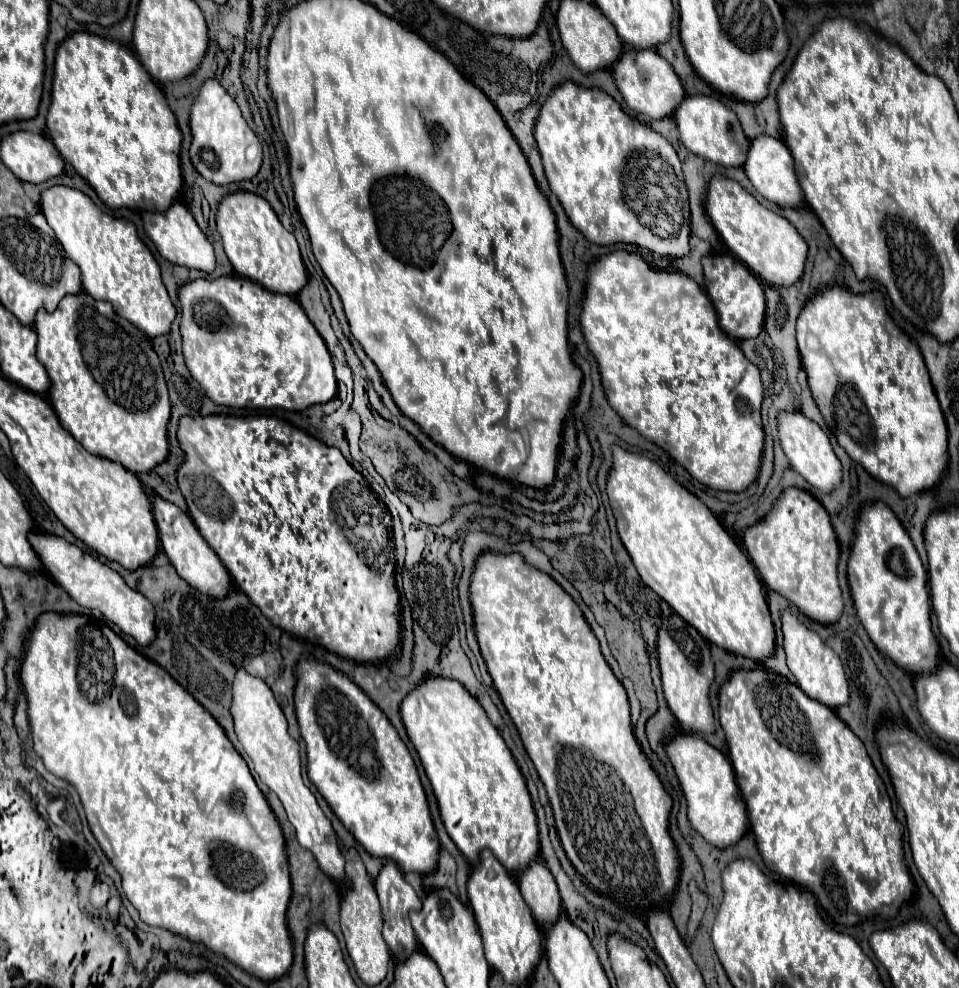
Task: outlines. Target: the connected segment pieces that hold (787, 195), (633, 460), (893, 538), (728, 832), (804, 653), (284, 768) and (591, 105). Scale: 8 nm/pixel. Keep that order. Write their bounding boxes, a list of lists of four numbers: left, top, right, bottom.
[[743,135,805,207],[607,445,775,661],[847,501,939,675],[667,735,747,847],[783,611,849,709],[231,669,349,885],[535,81,691,257]]

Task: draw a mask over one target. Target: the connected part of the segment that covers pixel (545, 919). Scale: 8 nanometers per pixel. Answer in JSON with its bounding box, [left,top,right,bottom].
[519,861,559,927]

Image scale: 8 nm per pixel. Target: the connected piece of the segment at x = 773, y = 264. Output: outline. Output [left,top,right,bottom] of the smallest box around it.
[705,175,807,287]

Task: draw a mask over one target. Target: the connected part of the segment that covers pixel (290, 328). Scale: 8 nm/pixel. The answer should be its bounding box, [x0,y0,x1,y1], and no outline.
[179,275,337,411]

